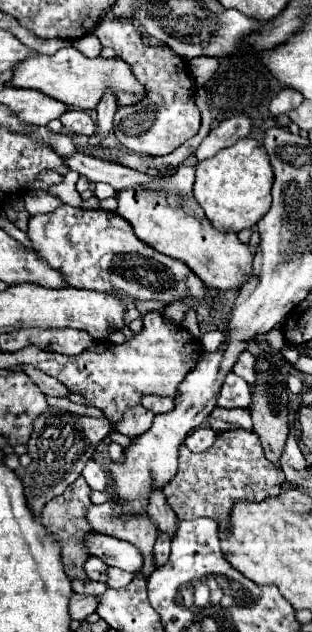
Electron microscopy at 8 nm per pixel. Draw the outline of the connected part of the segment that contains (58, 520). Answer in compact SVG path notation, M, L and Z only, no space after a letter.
M78 476L66 490L62 496L58 498L52 498L52 502L46 502L46 506L42 508L42 524L52 530L60 544L62 544L62 554L64 554L64 570L70 578L74 580L84 580L84 582L90 582L90 578L86 578L86 572L84 572L84 562L86 558L90 558L90 550L86 550L84 542L86 542L86 536L94 534L90 530L90 522L86 522L86 510L92 506L90 502L90 486L86 486L86 480L82 476Z

